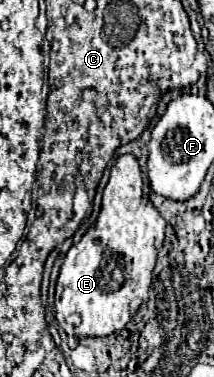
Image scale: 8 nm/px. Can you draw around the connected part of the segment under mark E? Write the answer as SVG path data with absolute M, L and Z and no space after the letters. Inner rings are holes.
M118 156L116 164L110 170L110 180L104 188L102 210L98 214L96 224L90 226L88 232L80 238L80 242L68 250L58 275L54 303L56 320L68 336L108 336L122 330L128 324L128 320L136 314L136 310L148 296L156 256L164 242L164 228L164 218L154 208L154 204L146 200L142 192L142 172L136 156ZM72 316L78 316L80 324L74 324Z

